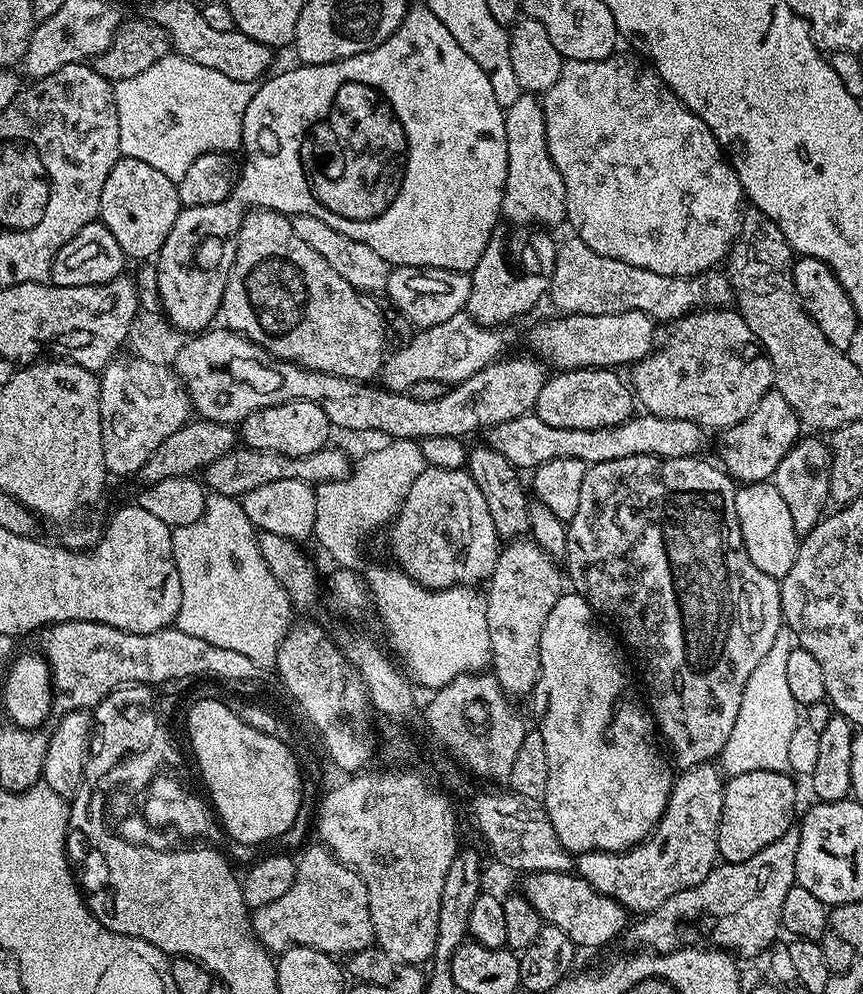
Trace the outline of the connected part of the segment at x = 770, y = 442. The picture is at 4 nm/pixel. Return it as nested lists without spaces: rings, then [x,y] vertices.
[[[779,398],[764,400],[753,410],[753,412],[749,411],[745,414],[744,417],[742,417],[742,419],[740,419],[740,421],[730,430],[730,436],[732,436],[731,478],[736,482],[739,482],[741,485],[767,481],[778,466],[780,459],[788,453],[789,448],[793,447],[794,439],[792,440],[792,435],[795,434],[797,428],[797,425],[793,423],[793,420],[792,407]]]

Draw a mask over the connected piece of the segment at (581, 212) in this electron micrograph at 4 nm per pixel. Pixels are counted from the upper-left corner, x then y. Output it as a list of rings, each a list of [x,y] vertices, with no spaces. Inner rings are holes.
[[[613,54],[604,60],[570,60],[562,66],[562,74],[550,90],[543,93],[542,103],[544,117],[546,118],[546,142],[550,150],[550,158],[554,166],[562,174],[564,189],[568,195],[567,223],[572,223],[571,231],[579,240],[586,242],[590,250],[602,254],[606,258],[614,258],[618,262],[626,262],[630,266],[638,266],[646,270],[654,270],[654,274],[667,276],[683,276],[696,278],[707,268],[712,268],[716,263],[723,261],[728,255],[729,248],[738,231],[742,215],[742,189],[740,180],[732,168],[729,157],[714,134],[686,105],[680,101],[671,90],[662,82],[656,69],[649,66],[639,55],[620,56]]]

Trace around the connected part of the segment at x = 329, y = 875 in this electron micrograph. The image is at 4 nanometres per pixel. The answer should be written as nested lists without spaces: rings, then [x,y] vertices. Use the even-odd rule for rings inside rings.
[[[313,842],[298,856],[294,886],[290,886],[278,902],[255,909],[250,919],[256,939],[273,954],[296,946],[329,954],[351,954],[373,947],[378,936],[374,909],[360,875],[341,864],[319,842]]]

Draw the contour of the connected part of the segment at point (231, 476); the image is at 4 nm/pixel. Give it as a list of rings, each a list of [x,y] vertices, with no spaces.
[[[235,446],[202,469],[202,483],[209,493],[217,492],[223,496],[242,498],[250,490],[258,490],[258,486],[266,486],[266,482],[301,480],[319,486],[326,482],[345,480],[350,471],[350,459],[348,460],[347,454],[342,449],[332,447],[325,446],[314,454],[305,456],[283,456],[277,452]]]

